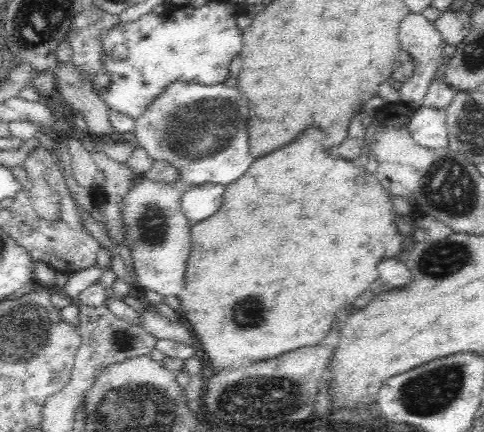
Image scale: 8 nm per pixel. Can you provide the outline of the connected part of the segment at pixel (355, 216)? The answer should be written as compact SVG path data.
M311 126L299 136L299 140L293 140L291 144L271 154L267 153L265 156L254 159L251 166L237 180L226 185L221 206L211 216L207 216L206 220L191 225L192 247L186 268L185 288L178 294L181 306L185 310L181 312L181 315L183 322L196 336L201 354L209 356L217 372L238 366L243 358L263 361L264 358L275 358L286 352L297 350L299 347L319 344L329 334L337 312L347 308L361 292L372 288L369 284L377 280L377 262L385 258L395 259L397 254L402 254L401 246L405 236L395 226L395 216L398 214L393 210L390 192L381 184L375 173L369 173L357 161L331 158L321 146L323 138L325 134L317 126Z

